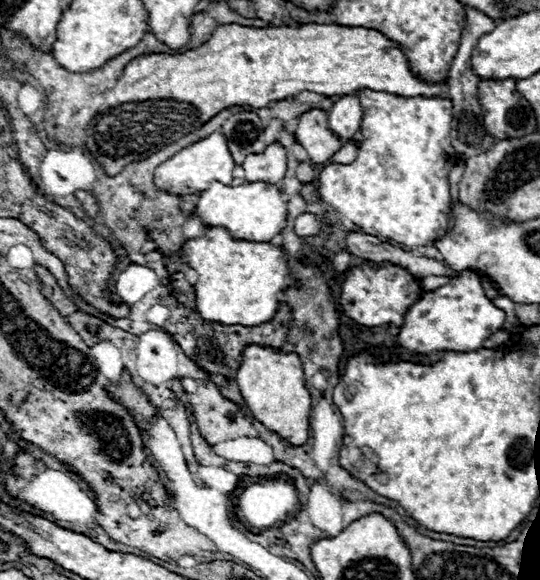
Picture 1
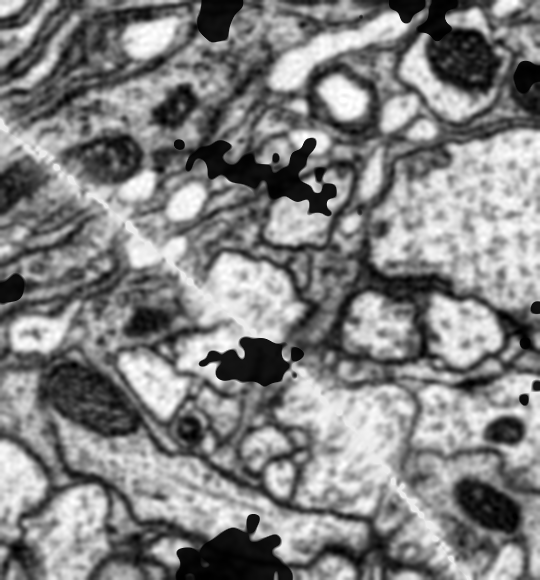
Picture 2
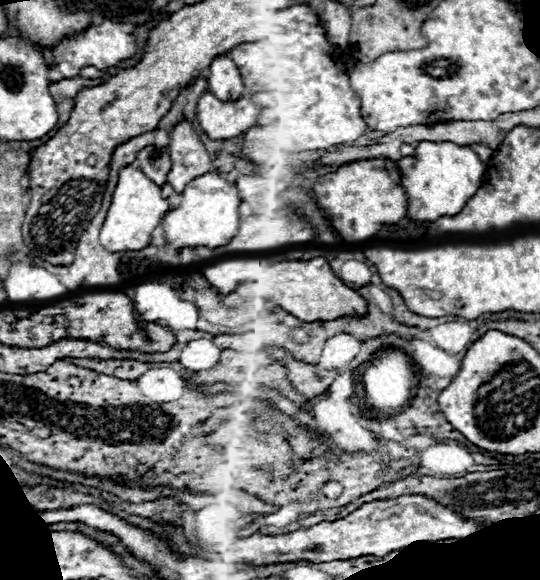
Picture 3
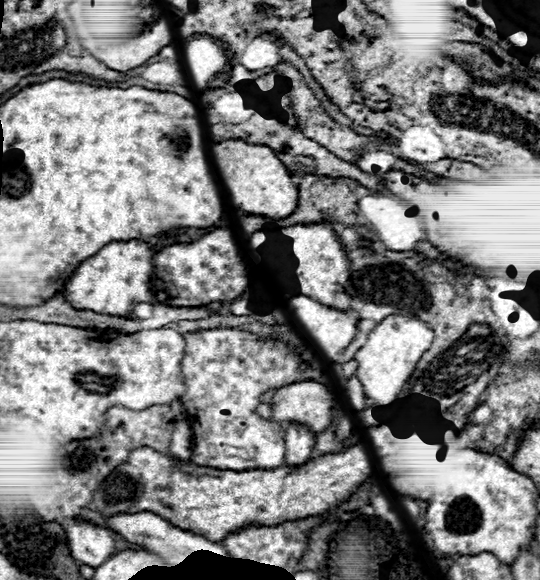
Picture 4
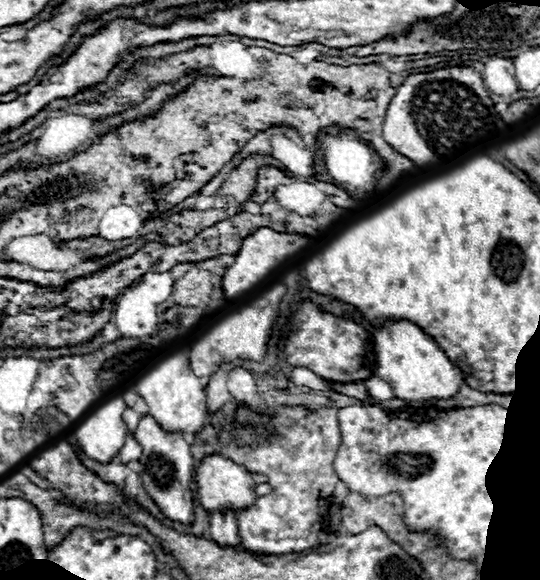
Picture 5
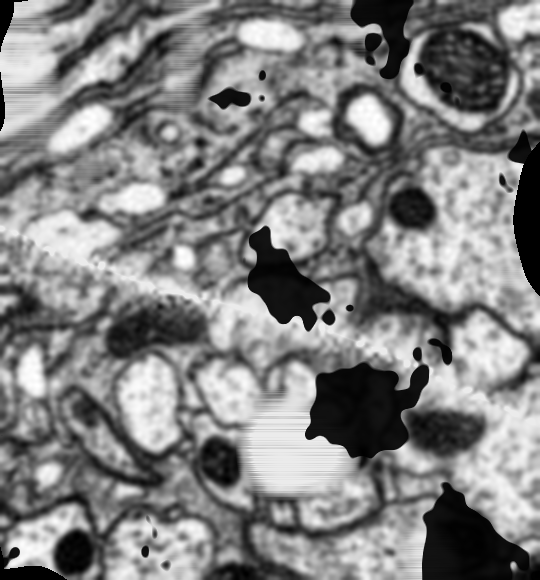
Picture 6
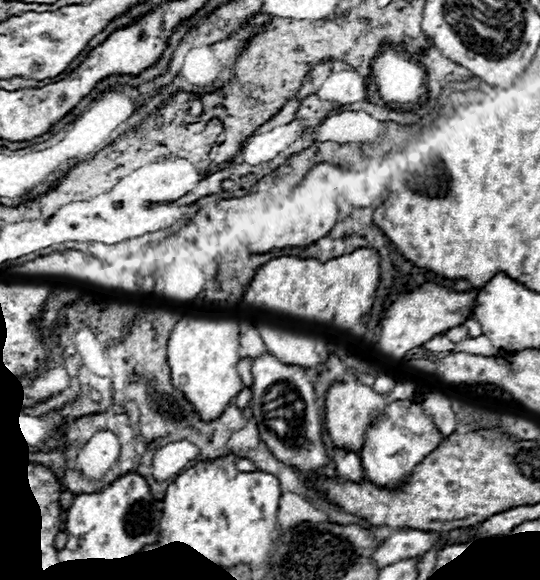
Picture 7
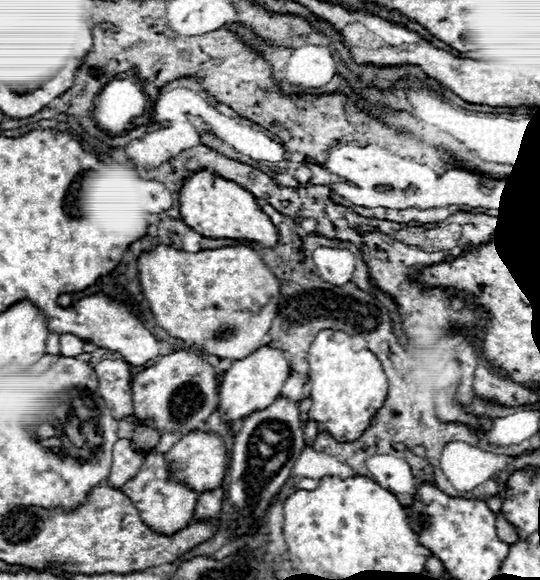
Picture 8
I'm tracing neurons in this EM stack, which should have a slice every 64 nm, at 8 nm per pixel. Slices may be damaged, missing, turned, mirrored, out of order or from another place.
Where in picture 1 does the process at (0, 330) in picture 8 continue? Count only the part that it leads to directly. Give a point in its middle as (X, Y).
(456, 317)

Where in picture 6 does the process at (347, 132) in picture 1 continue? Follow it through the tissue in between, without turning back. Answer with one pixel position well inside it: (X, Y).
(281, 513)

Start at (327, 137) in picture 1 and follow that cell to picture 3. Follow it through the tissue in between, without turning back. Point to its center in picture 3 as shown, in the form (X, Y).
(221, 120)

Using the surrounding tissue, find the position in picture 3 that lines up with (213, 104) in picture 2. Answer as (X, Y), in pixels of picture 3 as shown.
(254, 428)

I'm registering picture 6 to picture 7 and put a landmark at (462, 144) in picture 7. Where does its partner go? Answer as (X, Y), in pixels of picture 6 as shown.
(452, 192)

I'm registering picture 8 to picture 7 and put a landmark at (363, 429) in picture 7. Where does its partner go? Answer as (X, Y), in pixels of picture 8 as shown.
(194, 469)

